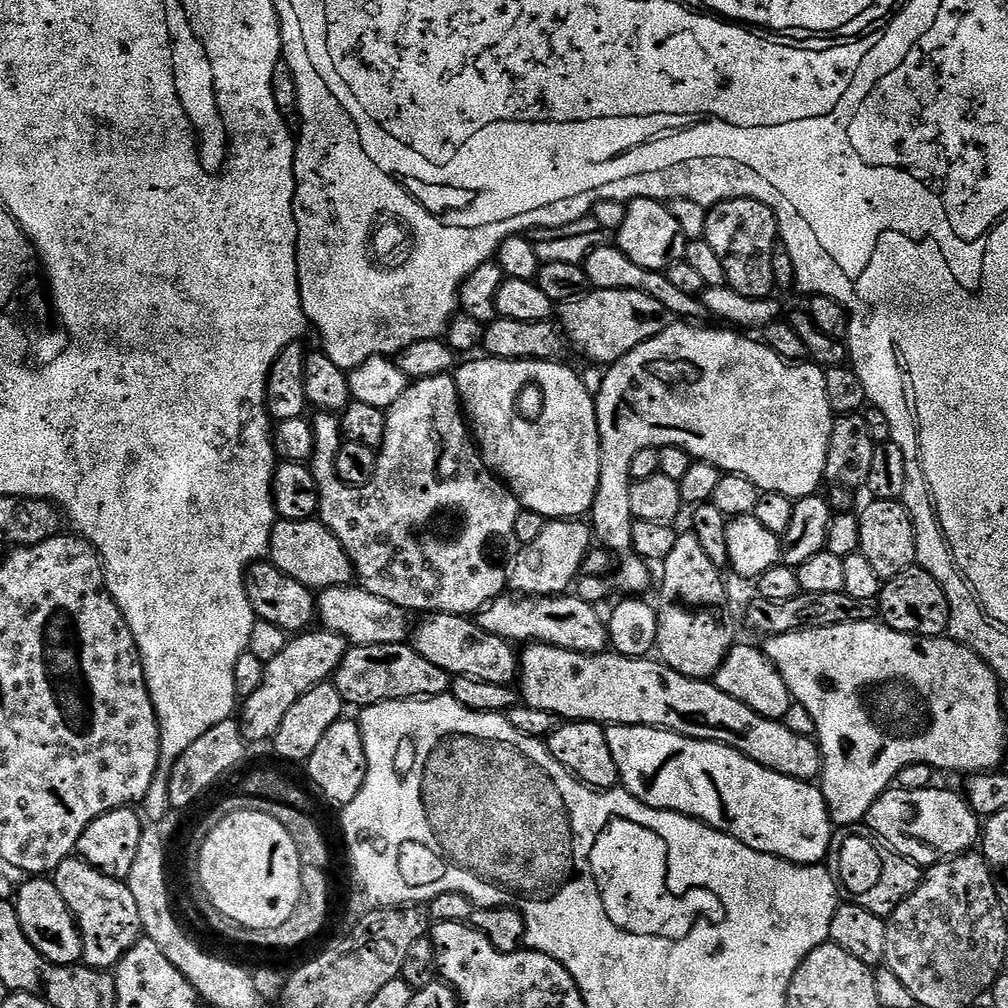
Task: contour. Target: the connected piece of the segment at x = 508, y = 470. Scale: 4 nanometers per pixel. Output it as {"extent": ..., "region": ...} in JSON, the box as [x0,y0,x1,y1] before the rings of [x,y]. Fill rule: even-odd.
{"extent":[454,359,600,520],"region":[[[483,359],[463,361],[455,369],[454,379],[485,466],[508,485],[521,508],[534,510],[548,520],[570,520],[591,513],[600,481],[600,431],[596,402],[586,392],[581,373],[555,360]]]}

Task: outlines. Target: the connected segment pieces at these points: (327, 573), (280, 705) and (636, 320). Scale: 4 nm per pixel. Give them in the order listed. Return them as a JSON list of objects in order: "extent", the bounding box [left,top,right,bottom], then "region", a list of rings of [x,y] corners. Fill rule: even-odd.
[{"extent":[268,519,354,590],"region":[[[277,519],[270,534],[268,556],[272,564],[282,570],[282,574],[290,574],[294,582],[302,582],[302,586],[313,590],[325,588],[343,588],[354,580],[352,563],[342,550],[342,542],[334,538],[334,534],[319,519],[281,520]]]},{"extent":[238,630,349,745],"region":[[[305,630],[289,639],[286,650],[264,665],[262,686],[258,686],[254,694],[243,697],[238,719],[245,741],[249,745],[275,741],[278,726],[282,726],[282,718],[286,718],[290,706],[294,706],[294,702],[314,686],[331,681],[349,647],[344,637],[323,630]]]},{"extent":[558,290,674,366],"region":[[[589,290],[569,304],[559,305],[558,324],[565,337],[597,365],[611,366],[642,342],[662,334],[674,323],[674,317],[658,298],[634,290]]]}]

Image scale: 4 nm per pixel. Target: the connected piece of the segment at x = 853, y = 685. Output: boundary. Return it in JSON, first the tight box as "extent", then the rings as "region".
{"extent":[763,619,1004,826],"region":[[[875,619],[863,620],[857,624],[843,624],[829,628],[801,628],[787,632],[781,636],[769,636],[763,641],[765,654],[774,662],[774,666],[782,674],[786,686],[790,690],[795,703],[806,706],[810,710],[810,718],[814,718],[816,727],[815,741],[820,746],[822,767],[818,777],[822,789],[823,803],[828,805],[828,818],[836,826],[856,826],[867,817],[870,806],[889,788],[893,787],[898,770],[906,770],[911,764],[925,764],[934,770],[940,768],[944,772],[964,772],[975,774],[991,772],[999,769],[1000,759],[1004,756],[1004,712],[1000,709],[1000,691],[1002,685],[996,675],[984,665],[966,646],[957,644],[951,638],[935,636],[911,636],[902,634],[893,628],[887,628],[883,622]]]}

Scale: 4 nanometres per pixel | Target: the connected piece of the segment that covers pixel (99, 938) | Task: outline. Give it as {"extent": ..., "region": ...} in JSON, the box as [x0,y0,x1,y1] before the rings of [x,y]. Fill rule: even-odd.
{"extent":[54,854,142,969],"region":[[[76,854],[57,866],[54,883],[80,927],[80,937],[84,943],[83,963],[89,968],[115,969],[142,936],[138,902],[134,902],[134,894],[128,889],[127,883],[102,874]]]}

